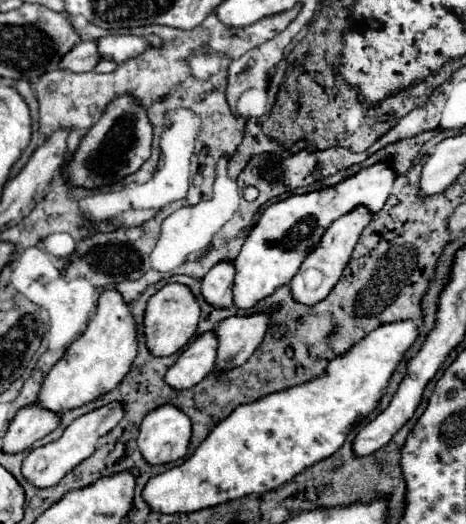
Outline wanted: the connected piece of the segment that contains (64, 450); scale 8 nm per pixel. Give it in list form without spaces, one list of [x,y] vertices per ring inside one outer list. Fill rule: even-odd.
[[[111,402],[107,406],[95,408],[83,416],[75,418],[65,428],[65,432],[59,440],[47,444],[43,448],[35,448],[27,454],[27,458],[23,460],[23,476],[39,488],[49,488],[49,486],[57,484],[65,476],[65,472],[73,470],[73,466],[77,466],[81,460],[89,458],[95,452],[99,438],[103,438],[107,432],[111,432],[119,424],[121,418],[123,418],[123,404],[121,402]]]

